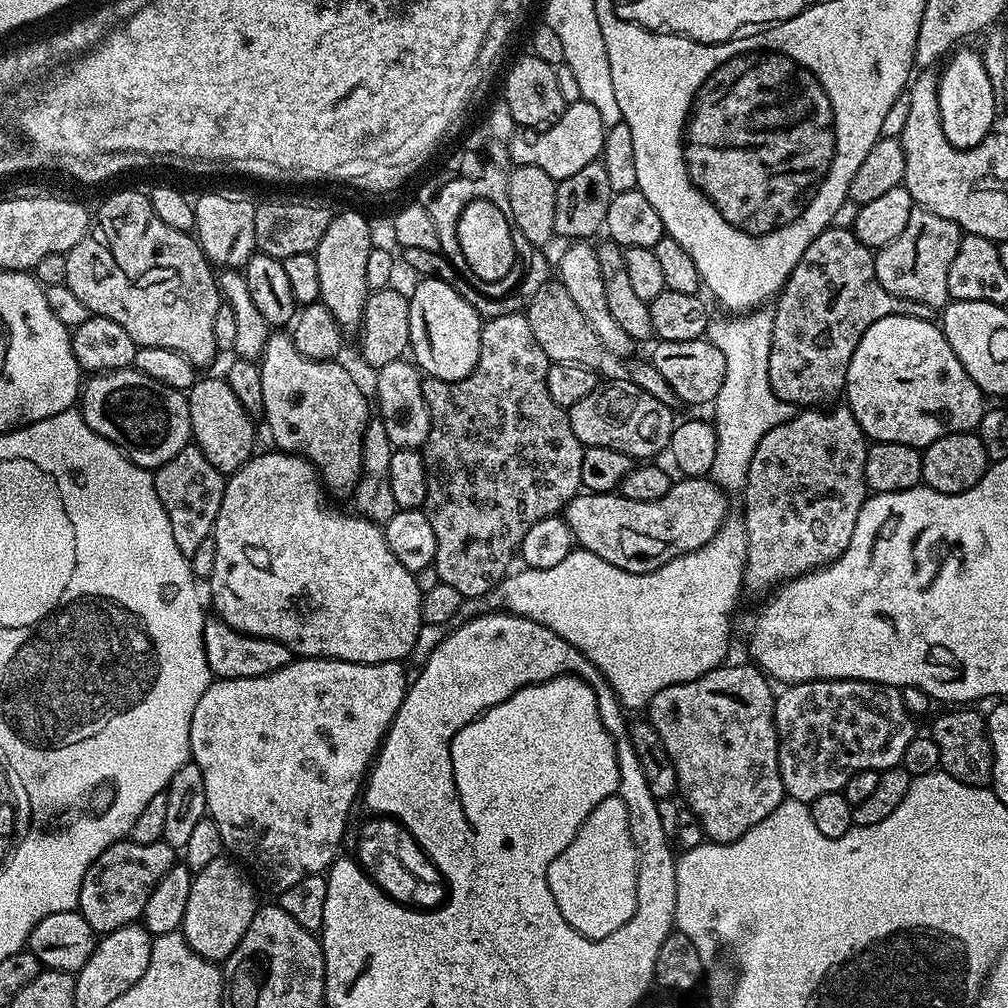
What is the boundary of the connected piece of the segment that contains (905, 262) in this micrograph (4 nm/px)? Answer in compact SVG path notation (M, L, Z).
M913 207L902 234L875 253L876 281L898 298L922 302L933 310L943 309L950 300L946 277L954 254L958 254L961 235L961 228L954 222L925 208Z

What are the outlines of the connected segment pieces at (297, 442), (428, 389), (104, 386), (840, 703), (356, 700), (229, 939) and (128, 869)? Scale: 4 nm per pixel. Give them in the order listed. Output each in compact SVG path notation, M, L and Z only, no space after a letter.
M276 330L269 335L266 346L264 347L264 355L260 357L259 361L260 373L262 374L262 402L264 403L264 410L262 413L263 419L268 419L268 428L272 431L272 436L276 439L275 447L285 452L299 454L304 459L311 461L319 472L323 485L327 488L348 488L348 490L355 489L357 481L360 480L360 467L362 466L362 438L364 437L364 425L370 419L368 413L368 404L370 408L370 400L364 397L364 392L360 389L360 384L347 372L346 369L340 365L336 360L311 360L298 350L298 346L294 346L291 335L284 330Z
M510 310L501 316L492 316L483 321L480 329L480 353L474 370L466 378L461 380L439 380L430 375L424 376L422 382L422 398L426 398L426 406L430 410L430 434L424 443L422 455L426 474L428 475L428 489L424 499L423 511L430 518L430 526L434 530L434 542L436 543L436 562L434 567L438 570L441 584L454 586L458 594L465 598L472 596L484 596L488 591L495 589L505 576L509 575L513 567L512 559L517 559L520 543L524 537L526 519L524 520L524 503L533 496L536 499L537 517L551 516L559 513L567 505L569 500L575 498L581 491L582 485L582 458L584 457L584 445L578 442L574 430L570 426L570 418L567 411L554 398L550 398L550 389L546 386L546 374L548 373L548 355L538 346L538 338L534 338L534 330L530 330L530 322L527 315L520 310Z
M135 367L89 375L78 408L90 430L102 434L102 438L118 446L138 466L149 470L170 462L192 440L187 395L154 382L154 378L146 378Z
M811 680L801 684L787 685L783 691L784 693L776 696L776 736L780 739L778 766L782 774L785 793L793 800L801 800L803 804L811 805L812 800L822 798L822 794L841 791L846 786L846 782L850 782L850 778L862 770L897 767L902 754L906 754L906 746L910 746L912 739L918 735L917 721L906 710L900 697L900 689L893 688L890 684L875 684L869 680Z
M296 658L291 664L286 665L282 670L278 670L274 674L266 674L258 678L234 678L233 680L213 679L209 684L206 694L202 694L202 698L198 698L198 706L194 706L194 718L190 718L190 746L192 754L191 763L198 766L198 770L202 770L202 782L206 782L206 802L208 803L207 815L218 826L218 830L222 834L222 842L225 849L233 857L239 858L249 869L256 868L256 872L275 890L283 890L294 886L294 882L302 882L302 878L307 876L321 875L325 870L331 868L333 860L337 859L340 843L344 840L344 831L348 828L348 815L352 812L352 803L358 800L362 792L362 785L365 783L366 777L370 771L370 765L376 759L376 753L380 751L380 745L384 743L384 735L387 734L388 728L392 725L392 720L398 714L398 710L402 706L404 696L408 693L408 685L410 676L404 673L405 665L399 660L391 660L390 662L382 662L381 664L355 664L354 662L346 662L345 660L333 660L331 658Z
M221 858L210 862L210 866L193 875L182 925L189 946L203 960L213 962L227 960L228 955L238 946L238 942L242 942L246 930L250 930L250 922L258 907L256 892L252 889L251 882L244 877L245 869L239 863L227 859Z
M125 838L114 842L86 870L86 878L82 878L80 887L80 915L90 922L90 926L98 934L113 932L127 924L135 924L143 917L146 902L150 902L150 894L154 894L154 886L162 882L162 878L178 862L177 849L168 845L165 840L143 844Z

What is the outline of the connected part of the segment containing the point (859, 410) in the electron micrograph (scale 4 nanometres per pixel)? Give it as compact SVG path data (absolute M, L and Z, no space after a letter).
M887 316L870 326L854 350L848 367L846 406L852 417L872 442L902 442L921 450L951 432L970 432L979 429L986 410L986 397L979 386L962 370L958 354L950 350L944 329L932 320L917 316Z

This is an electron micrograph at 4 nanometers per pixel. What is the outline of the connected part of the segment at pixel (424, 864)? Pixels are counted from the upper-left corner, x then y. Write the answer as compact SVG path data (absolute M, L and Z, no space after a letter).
M372 818L368 825L360 832L360 841L356 844L355 859L369 878L392 900L397 900L405 906L415 906L420 910L432 910L443 905L446 900L446 885L444 875L436 868L429 856L424 852L422 845L416 841L412 833L395 818Z

